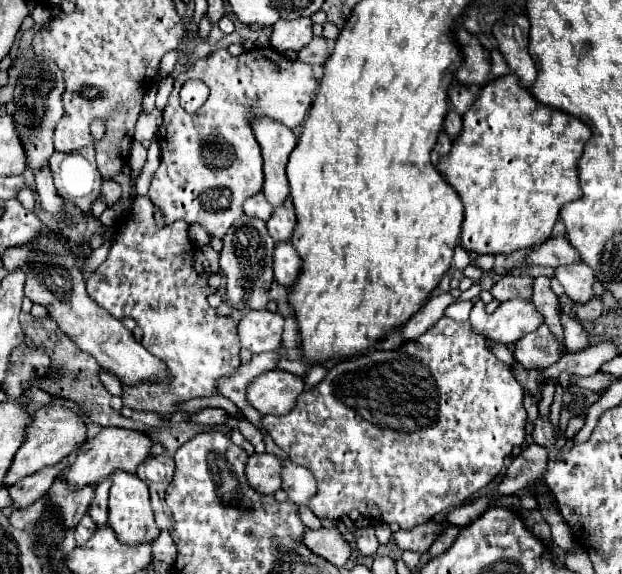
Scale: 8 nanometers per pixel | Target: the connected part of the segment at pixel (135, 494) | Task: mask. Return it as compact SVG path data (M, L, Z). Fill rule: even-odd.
M128 472L112 474L112 488L110 488L110 502L108 502L108 526L114 530L118 540L128 546L154 542L160 536L160 530L154 522L154 514L150 508L148 486L136 474L128 474Z

